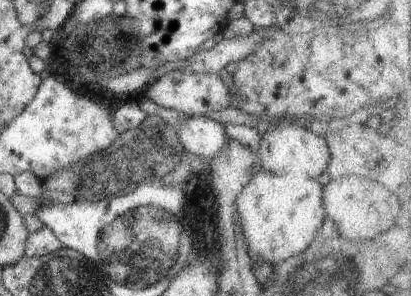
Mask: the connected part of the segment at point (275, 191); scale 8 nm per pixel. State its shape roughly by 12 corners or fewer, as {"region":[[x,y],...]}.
{"region":[[269,171],[235,201],[252,263],[312,245],[323,185]]}

